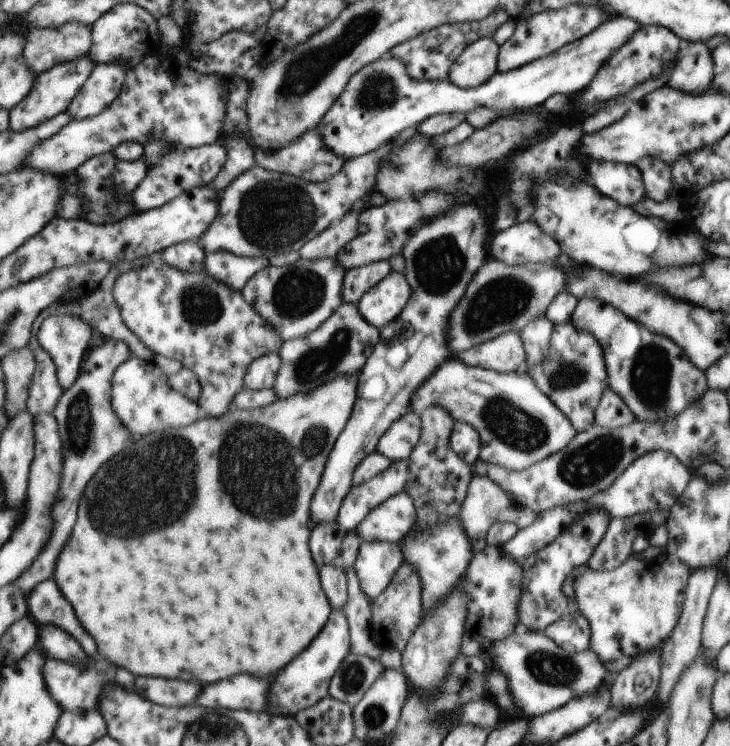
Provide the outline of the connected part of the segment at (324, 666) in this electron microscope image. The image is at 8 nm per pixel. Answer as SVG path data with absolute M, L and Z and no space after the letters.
M334 609L327 625L320 630L316 642L296 658L286 670L280 670L280 674L273 682L272 696L269 698L267 710L274 715L295 716L299 711L314 706L323 701L330 694L332 678L336 675L338 668L344 658L351 653L351 639L349 636L349 625L342 610Z

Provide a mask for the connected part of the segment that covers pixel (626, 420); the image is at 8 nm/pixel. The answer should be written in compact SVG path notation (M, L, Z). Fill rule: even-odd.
M608 387L595 411L595 425L614 429L631 425L635 420L634 414L624 403L622 396L615 394Z

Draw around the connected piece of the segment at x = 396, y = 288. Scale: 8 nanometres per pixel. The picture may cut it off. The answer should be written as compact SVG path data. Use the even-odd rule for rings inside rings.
M394 270L356 304L360 315L380 330L395 321L411 299L411 286L402 272Z

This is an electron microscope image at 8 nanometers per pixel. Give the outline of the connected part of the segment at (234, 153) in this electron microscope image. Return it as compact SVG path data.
M224 139L222 143L228 150L227 163L222 172L211 183L218 192L222 193L240 174L252 169L255 164L254 150L245 139Z

